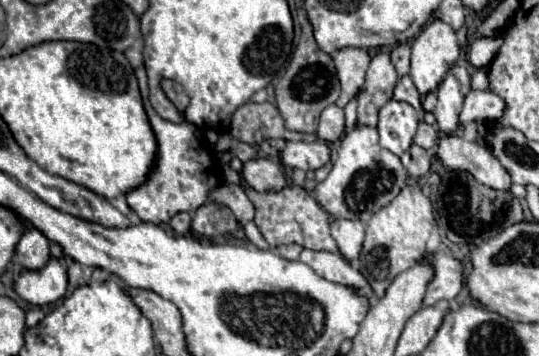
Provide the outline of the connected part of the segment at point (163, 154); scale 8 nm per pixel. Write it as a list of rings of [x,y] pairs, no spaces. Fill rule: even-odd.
[[[136,72],[136,78],[140,84],[142,98],[144,98],[146,114],[148,114],[150,122],[154,124],[152,130],[156,132],[156,138],[158,138],[158,160],[156,160],[156,166],[154,166],[150,178],[140,188],[128,192],[126,200],[128,200],[128,206],[136,212],[136,216],[142,222],[164,224],[178,212],[198,210],[202,204],[208,202],[208,192],[212,188],[220,186],[222,182],[220,182],[218,174],[210,174],[214,160],[212,160],[210,152],[206,150],[206,146],[202,144],[202,140],[198,136],[194,136],[198,132],[198,128],[194,124],[190,124],[188,120],[168,122],[168,120],[160,118],[148,102],[146,72]]]

